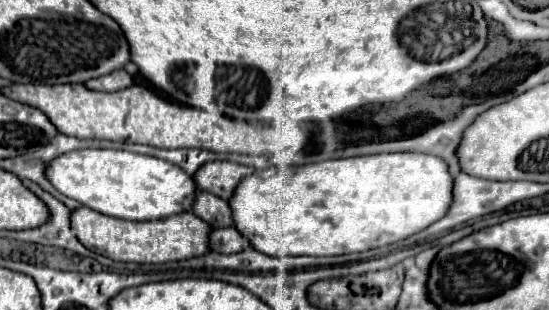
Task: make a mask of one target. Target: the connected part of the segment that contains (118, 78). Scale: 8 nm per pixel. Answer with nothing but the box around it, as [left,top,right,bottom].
[86,70,134,92]

